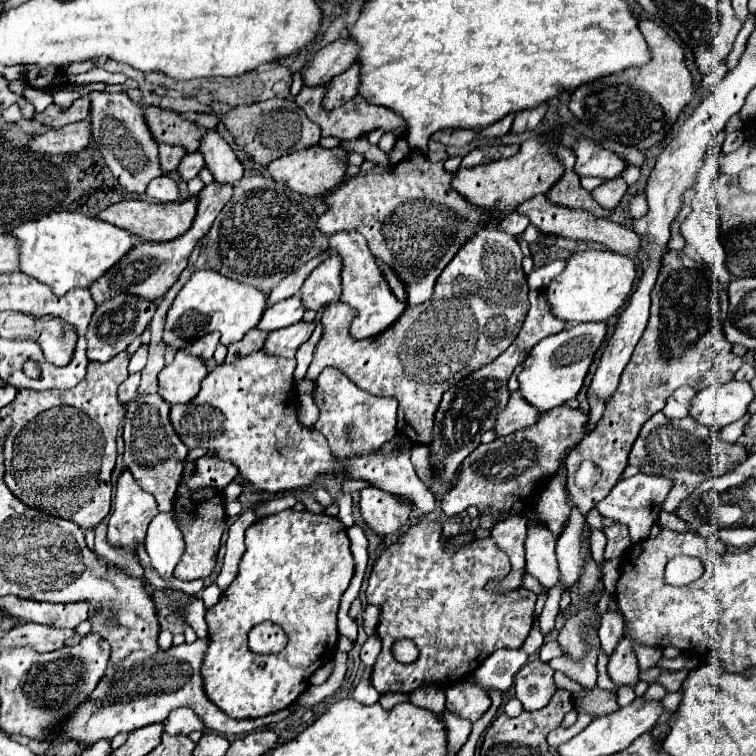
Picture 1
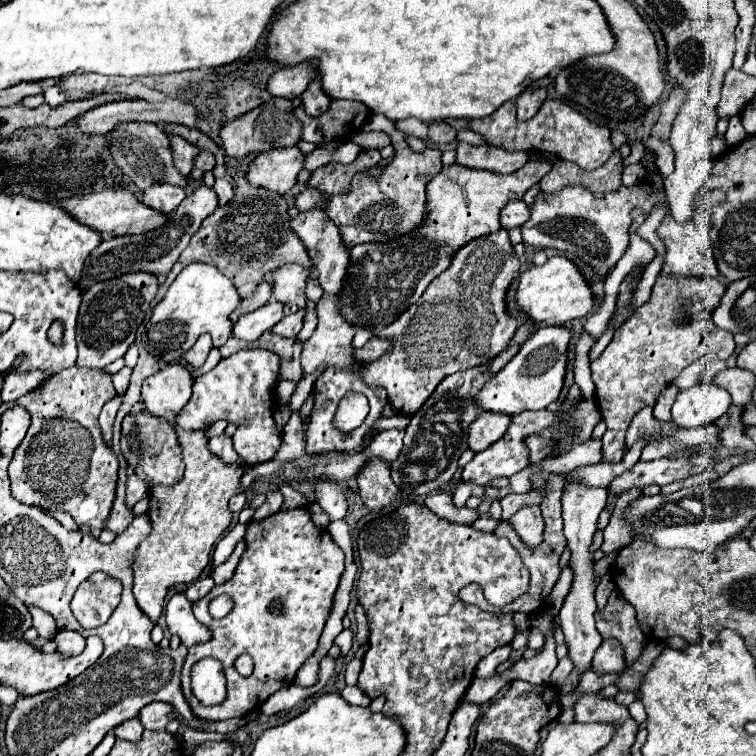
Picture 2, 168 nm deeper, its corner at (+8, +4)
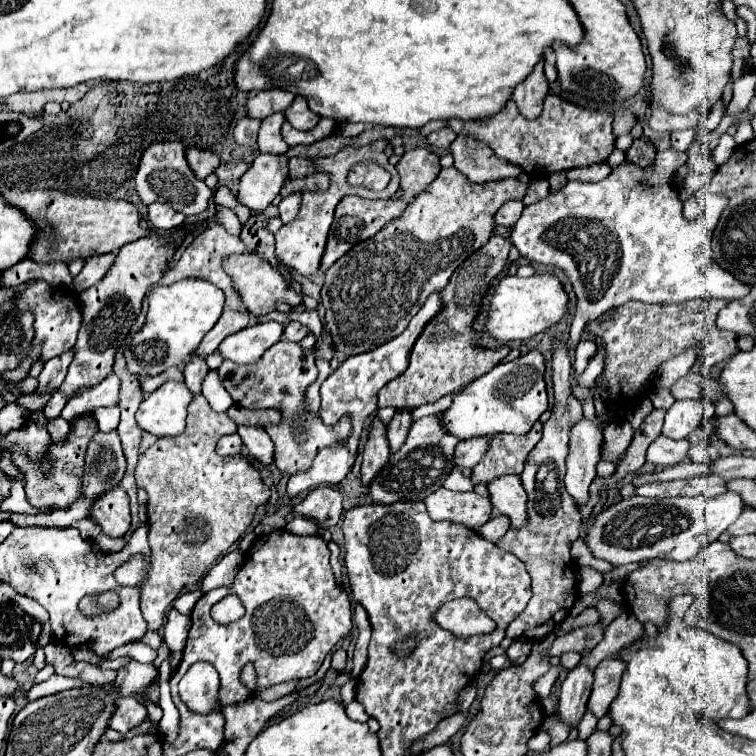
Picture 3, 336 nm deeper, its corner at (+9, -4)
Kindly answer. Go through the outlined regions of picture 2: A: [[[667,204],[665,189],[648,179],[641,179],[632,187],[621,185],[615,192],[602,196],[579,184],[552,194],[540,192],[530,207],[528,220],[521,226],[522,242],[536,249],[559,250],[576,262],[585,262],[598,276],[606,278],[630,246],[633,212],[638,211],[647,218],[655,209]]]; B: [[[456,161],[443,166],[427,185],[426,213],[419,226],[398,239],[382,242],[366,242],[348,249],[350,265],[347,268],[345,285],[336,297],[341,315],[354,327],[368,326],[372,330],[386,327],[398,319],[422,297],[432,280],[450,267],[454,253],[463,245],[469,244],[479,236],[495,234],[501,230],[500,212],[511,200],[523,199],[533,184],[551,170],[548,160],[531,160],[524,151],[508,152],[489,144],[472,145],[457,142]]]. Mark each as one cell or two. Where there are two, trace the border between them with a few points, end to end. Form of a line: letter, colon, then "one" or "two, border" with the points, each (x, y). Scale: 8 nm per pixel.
A: one
B: two, border (528, 158), (521, 167), (506, 174), (485, 169), (472, 169), (455, 163)

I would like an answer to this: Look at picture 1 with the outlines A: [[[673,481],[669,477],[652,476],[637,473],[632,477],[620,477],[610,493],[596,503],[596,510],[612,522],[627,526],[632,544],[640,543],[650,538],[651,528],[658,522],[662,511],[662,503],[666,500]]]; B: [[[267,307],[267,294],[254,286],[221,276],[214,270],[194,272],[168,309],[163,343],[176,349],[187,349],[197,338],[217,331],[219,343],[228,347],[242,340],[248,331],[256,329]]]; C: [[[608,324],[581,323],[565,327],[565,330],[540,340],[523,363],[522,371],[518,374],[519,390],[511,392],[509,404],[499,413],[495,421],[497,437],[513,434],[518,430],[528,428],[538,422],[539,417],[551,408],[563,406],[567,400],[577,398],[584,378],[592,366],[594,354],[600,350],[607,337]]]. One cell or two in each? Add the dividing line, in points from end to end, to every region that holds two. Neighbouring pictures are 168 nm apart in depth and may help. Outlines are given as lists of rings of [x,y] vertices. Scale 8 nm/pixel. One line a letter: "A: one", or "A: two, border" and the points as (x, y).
A: one
B: one
C: two, border (519, 390), (531, 405), (544, 413)

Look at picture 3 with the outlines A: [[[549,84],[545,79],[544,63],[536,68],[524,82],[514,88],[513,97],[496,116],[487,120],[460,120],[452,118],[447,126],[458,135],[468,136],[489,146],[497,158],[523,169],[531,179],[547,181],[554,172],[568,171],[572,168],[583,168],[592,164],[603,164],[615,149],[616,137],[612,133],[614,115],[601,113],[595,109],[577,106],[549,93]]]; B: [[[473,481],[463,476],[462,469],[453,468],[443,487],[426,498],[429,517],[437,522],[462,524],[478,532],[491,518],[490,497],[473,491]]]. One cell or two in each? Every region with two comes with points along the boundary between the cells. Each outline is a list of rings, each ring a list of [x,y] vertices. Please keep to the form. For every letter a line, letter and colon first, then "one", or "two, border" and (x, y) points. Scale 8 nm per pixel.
A: two, border (548, 92), (542, 101), (540, 114), (533, 119), (528, 119), (522, 115), (512, 98)
B: two, border (443, 487), (461, 492), (472, 491)

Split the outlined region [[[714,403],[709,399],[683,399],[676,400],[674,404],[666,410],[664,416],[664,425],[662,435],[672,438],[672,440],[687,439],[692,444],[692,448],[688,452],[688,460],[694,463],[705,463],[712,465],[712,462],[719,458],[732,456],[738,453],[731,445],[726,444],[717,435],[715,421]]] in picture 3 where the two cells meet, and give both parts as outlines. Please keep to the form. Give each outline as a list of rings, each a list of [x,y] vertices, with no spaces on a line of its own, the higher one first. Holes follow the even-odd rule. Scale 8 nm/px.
[[[709,399],[676,400],[666,410],[662,435],[681,440],[699,428],[705,421],[715,420],[714,403]]]
[[[705,421],[699,428],[696,428],[686,438],[692,444],[688,452],[688,460],[694,463],[705,463],[712,465],[712,462],[719,458],[732,456],[738,453],[731,445],[726,444],[717,435],[716,421]]]

